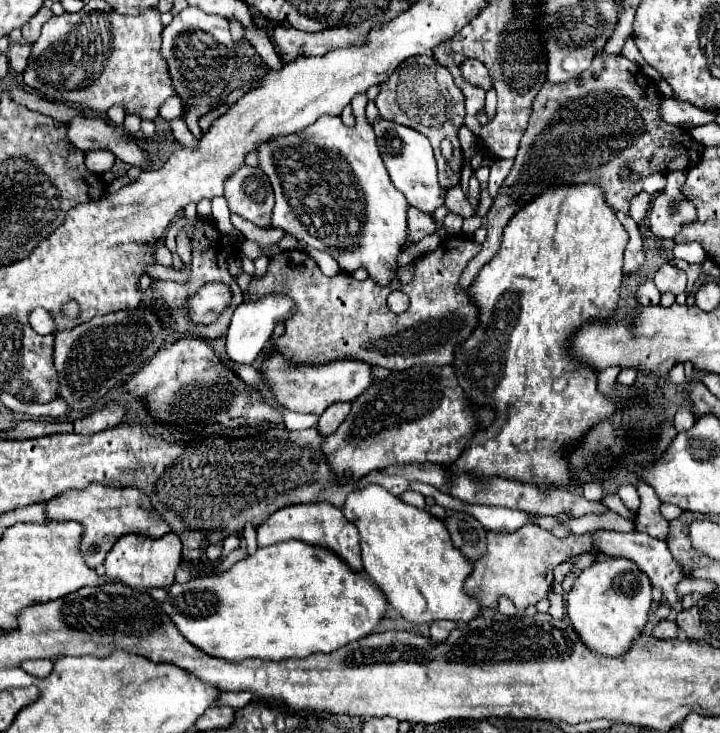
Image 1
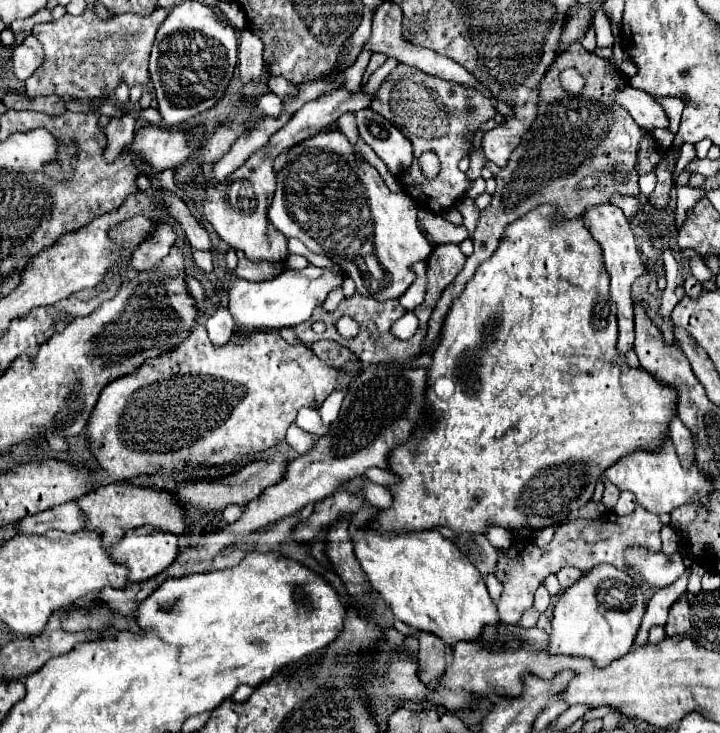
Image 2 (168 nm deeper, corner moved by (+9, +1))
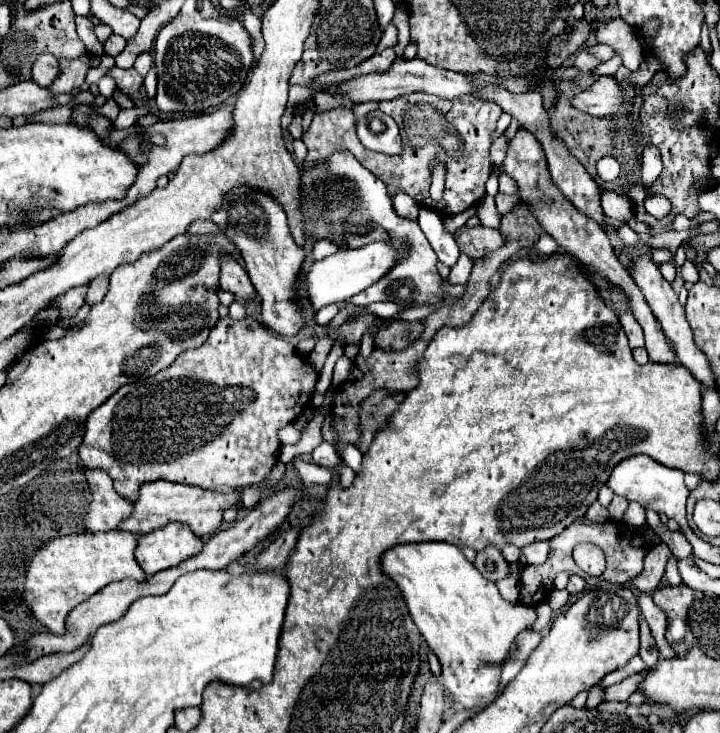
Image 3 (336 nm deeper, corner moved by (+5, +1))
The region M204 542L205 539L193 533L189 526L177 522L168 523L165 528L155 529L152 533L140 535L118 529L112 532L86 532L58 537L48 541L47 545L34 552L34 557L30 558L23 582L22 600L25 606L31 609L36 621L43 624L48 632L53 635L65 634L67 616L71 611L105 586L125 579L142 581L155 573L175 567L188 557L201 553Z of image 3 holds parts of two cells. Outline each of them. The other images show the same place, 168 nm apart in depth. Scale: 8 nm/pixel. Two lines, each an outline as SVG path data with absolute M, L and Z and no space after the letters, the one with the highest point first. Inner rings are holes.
M168 523L165 528L140 534L135 558L147 576L175 567L203 550L204 538L182 523Z
M114 530L112 532L86 532L84 534L71 534L58 539L48 541L47 545L34 552L26 568L26 579L23 582L22 600L25 606L31 609L36 621L46 627L53 635L66 633L67 616L80 603L84 603L89 597L109 586L115 581L133 579L142 581L147 574L135 558L135 548L138 544L138 534L125 530Z

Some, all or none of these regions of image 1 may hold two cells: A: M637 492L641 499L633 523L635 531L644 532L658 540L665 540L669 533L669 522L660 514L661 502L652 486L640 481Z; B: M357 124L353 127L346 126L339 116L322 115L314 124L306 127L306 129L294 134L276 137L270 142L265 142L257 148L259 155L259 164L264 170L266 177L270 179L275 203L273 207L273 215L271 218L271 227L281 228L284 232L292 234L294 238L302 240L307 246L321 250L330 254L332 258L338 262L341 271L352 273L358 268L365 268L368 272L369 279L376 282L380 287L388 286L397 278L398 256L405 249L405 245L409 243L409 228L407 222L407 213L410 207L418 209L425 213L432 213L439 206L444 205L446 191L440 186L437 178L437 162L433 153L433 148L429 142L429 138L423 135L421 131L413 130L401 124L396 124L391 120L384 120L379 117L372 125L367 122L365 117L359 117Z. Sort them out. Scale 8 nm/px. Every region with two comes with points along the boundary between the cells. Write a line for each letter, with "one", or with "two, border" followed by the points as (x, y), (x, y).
A: one
B: two, border (372, 125), (377, 149), (383, 165), (391, 182), (410, 206)

